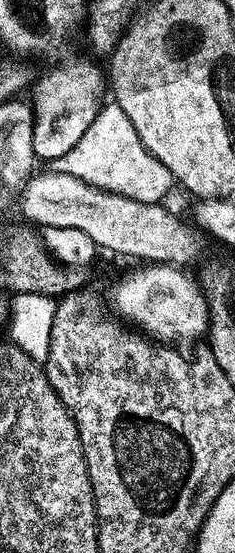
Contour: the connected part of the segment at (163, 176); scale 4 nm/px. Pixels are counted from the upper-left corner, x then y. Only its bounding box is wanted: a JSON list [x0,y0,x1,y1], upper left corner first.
[55,102,177,204]

